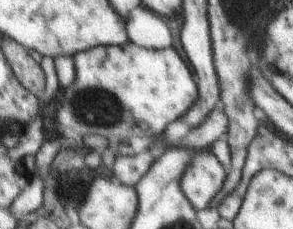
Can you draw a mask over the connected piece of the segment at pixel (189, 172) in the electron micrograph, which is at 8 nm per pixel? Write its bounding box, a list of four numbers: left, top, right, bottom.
[179,147,227,211]

